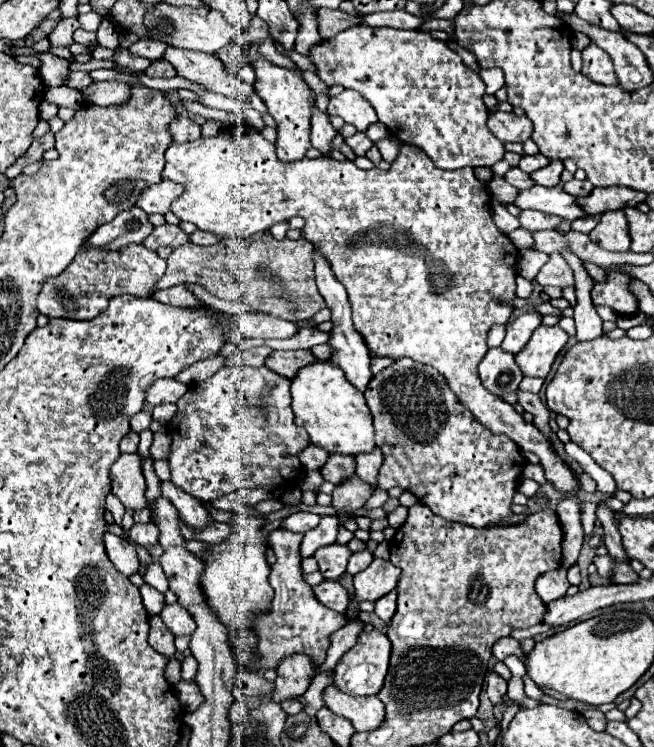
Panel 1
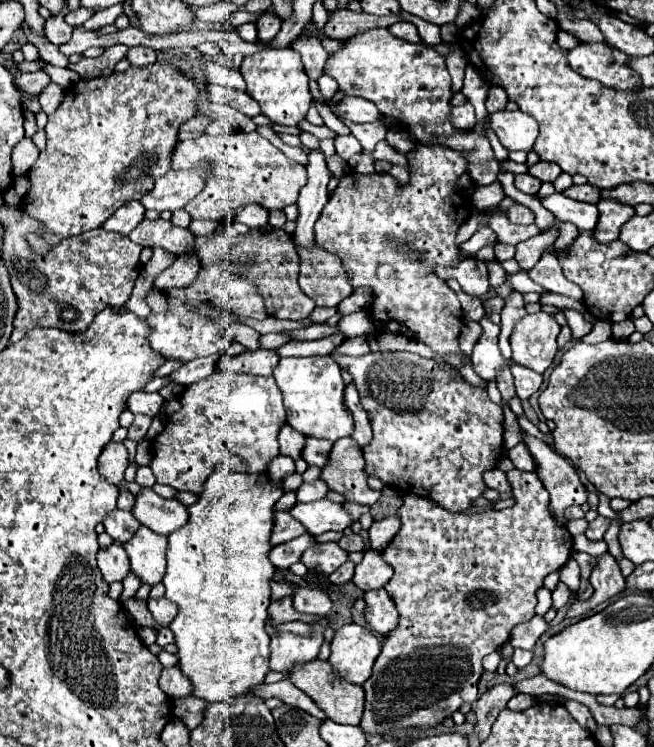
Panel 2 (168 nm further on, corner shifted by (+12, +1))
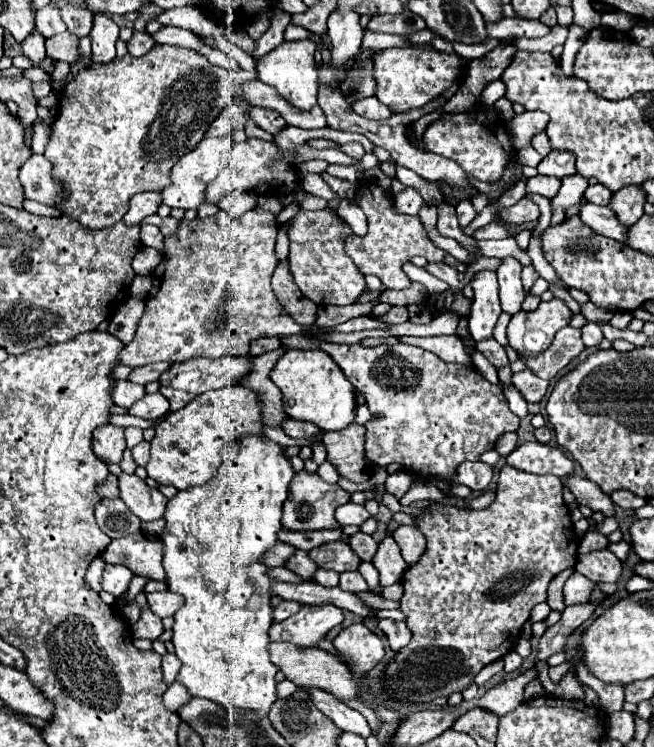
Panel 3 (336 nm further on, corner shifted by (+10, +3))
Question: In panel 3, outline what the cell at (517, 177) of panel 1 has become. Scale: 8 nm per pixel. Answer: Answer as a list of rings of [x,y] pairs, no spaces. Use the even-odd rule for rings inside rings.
[[[536,175],[526,179],[526,193],[538,193],[542,197],[554,197],[556,191],[560,189],[560,181],[556,177],[546,177],[546,175]]]

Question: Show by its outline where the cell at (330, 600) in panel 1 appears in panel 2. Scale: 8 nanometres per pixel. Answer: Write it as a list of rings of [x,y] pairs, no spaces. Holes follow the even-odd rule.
[[[300,587],[294,593],[294,609],[300,611],[300,613],[326,617],[332,609],[332,601],[324,591],[310,589],[310,587]]]

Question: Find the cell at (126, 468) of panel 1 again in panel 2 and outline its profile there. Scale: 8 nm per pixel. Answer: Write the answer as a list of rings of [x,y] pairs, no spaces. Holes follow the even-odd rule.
[[[110,441],[98,457],[98,467],[100,467],[100,473],[110,483],[118,485],[124,479],[124,471],[128,467],[128,451],[126,451],[124,443]]]

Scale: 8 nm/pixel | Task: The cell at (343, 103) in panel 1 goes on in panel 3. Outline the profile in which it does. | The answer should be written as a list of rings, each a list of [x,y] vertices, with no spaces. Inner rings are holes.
[[[366,97],[366,99],[358,99],[354,105],[352,105],[354,113],[366,117],[366,119],[376,119],[376,121],[384,121],[392,115],[392,111],[382,105],[376,97]]]

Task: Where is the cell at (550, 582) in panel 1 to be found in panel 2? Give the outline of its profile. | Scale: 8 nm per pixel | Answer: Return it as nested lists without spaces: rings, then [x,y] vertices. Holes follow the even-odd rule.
[[[548,589],[538,591],[538,605],[536,605],[536,615],[546,615],[546,611],[552,607],[552,593]]]

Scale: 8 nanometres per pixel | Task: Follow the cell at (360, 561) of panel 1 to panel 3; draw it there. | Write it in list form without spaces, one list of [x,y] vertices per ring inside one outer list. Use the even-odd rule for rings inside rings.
[[[346,571],[340,573],[340,585],[342,591],[350,591],[350,593],[358,593],[358,591],[368,591],[368,585],[364,581],[364,577],[358,571]]]

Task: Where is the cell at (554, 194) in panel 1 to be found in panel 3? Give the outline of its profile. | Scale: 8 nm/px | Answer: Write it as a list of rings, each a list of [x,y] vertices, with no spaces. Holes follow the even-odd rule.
[[[584,203],[580,207],[580,219],[590,227],[594,229],[598,235],[604,235],[604,237],[612,237],[616,241],[626,241],[626,231],[628,227],[620,225],[616,215],[612,213],[610,207],[598,207],[598,205],[590,205],[590,203]]]

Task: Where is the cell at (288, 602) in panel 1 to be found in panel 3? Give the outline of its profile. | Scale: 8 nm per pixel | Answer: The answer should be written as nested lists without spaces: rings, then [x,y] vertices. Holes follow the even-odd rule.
[[[298,471],[290,483],[290,493],[284,505],[284,517],[282,525],[288,531],[316,531],[316,529],[334,529],[338,527],[334,519],[336,507],[348,503],[350,493],[346,493],[340,485],[324,483],[316,473]]]

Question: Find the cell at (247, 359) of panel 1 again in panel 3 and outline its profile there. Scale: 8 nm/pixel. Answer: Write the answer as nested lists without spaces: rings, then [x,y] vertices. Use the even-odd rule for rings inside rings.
[[[156,363],[156,365],[146,365],[146,367],[138,367],[132,375],[130,375],[130,381],[134,383],[150,383],[150,381],[158,381],[158,377],[168,369],[170,365],[168,363]]]

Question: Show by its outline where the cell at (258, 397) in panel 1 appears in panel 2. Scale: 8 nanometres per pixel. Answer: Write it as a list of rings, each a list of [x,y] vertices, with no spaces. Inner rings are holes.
[[[212,373],[210,377],[190,385],[182,397],[182,407],[166,419],[162,435],[154,439],[154,457],[150,469],[158,483],[170,485],[176,491],[200,493],[208,475],[216,469],[220,461],[230,463],[234,471],[258,473],[268,469],[268,463],[278,457],[278,431],[286,421],[286,411],[282,405],[282,393],[274,383],[274,377],[256,377],[246,373]]]

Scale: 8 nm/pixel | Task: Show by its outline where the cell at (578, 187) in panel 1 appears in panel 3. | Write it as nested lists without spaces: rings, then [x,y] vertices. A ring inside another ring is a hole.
[[[596,183],[596,185],[588,185],[588,189],[584,191],[584,199],[590,201],[590,203],[596,203],[596,205],[608,205],[612,197],[612,191],[606,189],[604,185]]]

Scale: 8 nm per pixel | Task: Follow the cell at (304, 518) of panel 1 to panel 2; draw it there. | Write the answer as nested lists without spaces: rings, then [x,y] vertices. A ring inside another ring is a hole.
[[[320,499],[314,503],[298,503],[292,515],[308,529],[310,535],[320,535],[324,531],[344,531],[354,523],[354,519],[342,509],[340,503]]]

